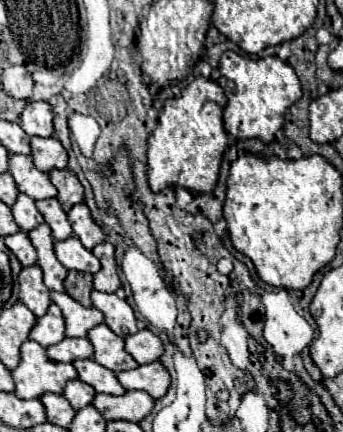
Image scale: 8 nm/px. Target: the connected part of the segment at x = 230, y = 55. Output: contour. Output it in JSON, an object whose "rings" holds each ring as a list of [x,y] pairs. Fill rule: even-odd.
{"rings":[[[226,50],[220,58],[220,78],[218,84],[224,88],[224,84],[235,90],[228,96],[228,104],[224,108],[224,128],[228,134],[232,134],[236,140],[248,140],[258,138],[264,144],[274,142],[276,132],[284,124],[286,108],[290,108],[300,96],[300,80],[294,74],[294,70],[282,62],[278,56],[268,58],[244,58],[232,50]]]}

